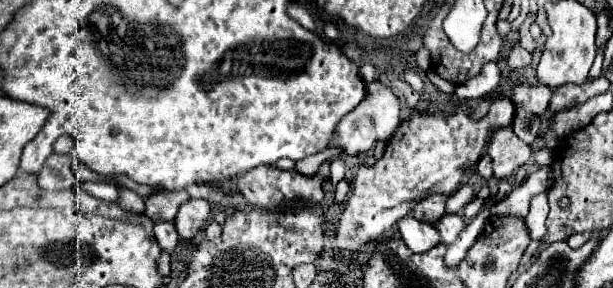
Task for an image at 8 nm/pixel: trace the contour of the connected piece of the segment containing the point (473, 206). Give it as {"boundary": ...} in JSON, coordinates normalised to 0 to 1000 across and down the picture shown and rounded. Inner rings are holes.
{"boundary":[[[788,649],[781,670],[760,712],[760,726],[757,726],[757,753],[760,760],[770,760],[770,753],[777,753],[780,747],[780,733],[786,726],[786,712],[790,712],[791,691],[799,681],[799,667],[794,649]]]}

